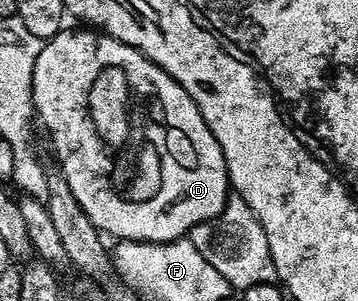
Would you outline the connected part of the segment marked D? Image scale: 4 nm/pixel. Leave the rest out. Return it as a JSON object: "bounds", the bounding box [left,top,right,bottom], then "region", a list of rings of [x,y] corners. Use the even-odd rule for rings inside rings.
{"bounds":[31,28,231,242],"region":[[[63,28],[54,38],[47,38],[42,43],[42,51],[36,56],[35,70],[31,76],[31,96],[34,98],[34,108],[37,117],[42,117],[46,130],[50,133],[50,142],[54,145],[54,154],[58,157],[60,172],[72,188],[72,196],[84,208],[88,220],[92,220],[94,227],[103,235],[111,234],[114,240],[127,242],[174,242],[177,238],[185,238],[193,226],[201,222],[212,220],[226,207],[226,199],[231,193],[230,174],[224,164],[224,152],[220,152],[220,144],[216,136],[208,128],[200,108],[184,92],[184,88],[164,68],[154,62],[149,62],[136,48],[124,44],[120,40],[110,37],[105,32],[93,28],[78,28],[82,30],[69,30]]]}

